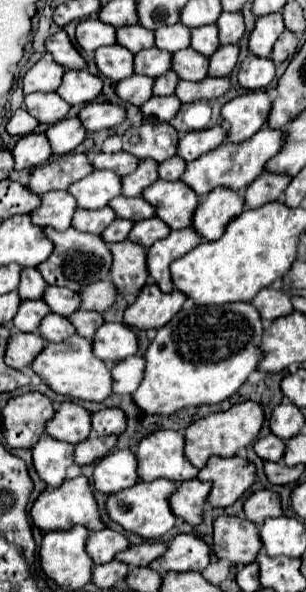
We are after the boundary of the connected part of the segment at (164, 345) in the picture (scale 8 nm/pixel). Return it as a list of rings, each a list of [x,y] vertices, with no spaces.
[[[185,301],[181,311],[157,331],[157,337],[145,353],[145,375],[139,389],[133,393],[133,403],[145,413],[171,415],[189,405],[211,405],[237,393],[247,377],[257,369],[261,359],[259,341],[263,325],[257,309],[251,303],[225,303],[225,307],[197,307]]]

